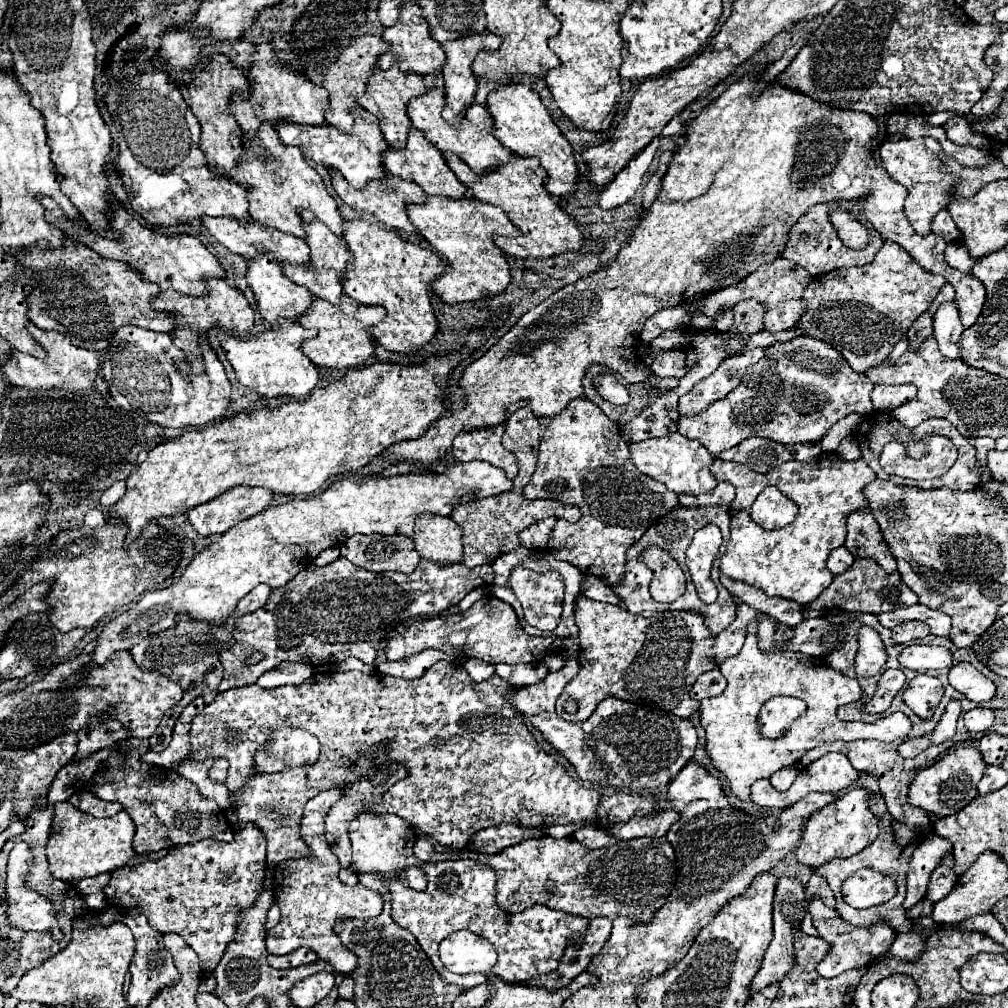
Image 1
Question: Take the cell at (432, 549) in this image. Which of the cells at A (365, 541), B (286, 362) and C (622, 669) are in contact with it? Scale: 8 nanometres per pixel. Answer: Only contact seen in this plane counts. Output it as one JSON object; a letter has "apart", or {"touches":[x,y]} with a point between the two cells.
{"A":{"touches":[415,548]},"B":"apart","C":"apart"}

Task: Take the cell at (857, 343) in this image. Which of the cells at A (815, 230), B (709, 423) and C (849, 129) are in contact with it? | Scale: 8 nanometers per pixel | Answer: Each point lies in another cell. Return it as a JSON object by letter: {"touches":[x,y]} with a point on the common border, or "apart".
{"A":{"touches":[852,266]},"B":{"touches":[835,350]},"C":{"touches":[915,259]}}

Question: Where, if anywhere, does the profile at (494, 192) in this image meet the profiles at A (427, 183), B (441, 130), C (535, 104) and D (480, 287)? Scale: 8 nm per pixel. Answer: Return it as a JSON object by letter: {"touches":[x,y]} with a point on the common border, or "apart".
{"A":{"touches":[455,175]},"B":{"touches":[471,168]},"C":{"touches":[544,173]},"D":{"touches":[499,208]}}

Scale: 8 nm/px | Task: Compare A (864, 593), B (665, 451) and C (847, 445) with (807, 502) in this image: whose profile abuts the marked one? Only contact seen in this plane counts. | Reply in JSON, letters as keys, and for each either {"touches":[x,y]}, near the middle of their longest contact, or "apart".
{"A":{"touches":[821,593]},"B":{"touches":[711,471]},"C":{"touches":[845,459]}}

